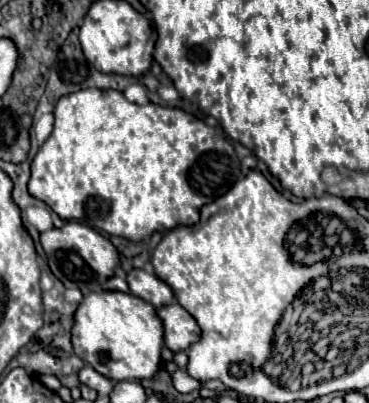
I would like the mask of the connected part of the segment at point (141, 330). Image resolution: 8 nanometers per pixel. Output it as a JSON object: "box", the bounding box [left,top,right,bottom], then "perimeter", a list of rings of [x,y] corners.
{"box":[73,291,163,383],"perimeter":[[[119,291],[89,293],[77,309],[73,325],[73,349],[85,363],[113,383],[157,377],[163,363],[163,345],[163,323],[157,309],[135,295]]]}

